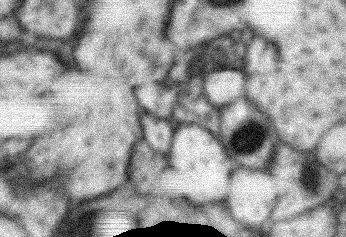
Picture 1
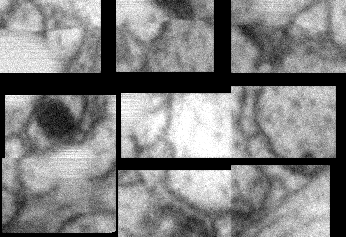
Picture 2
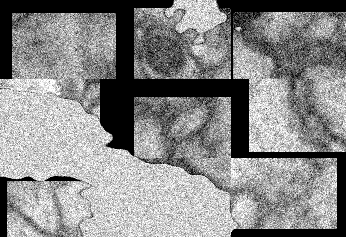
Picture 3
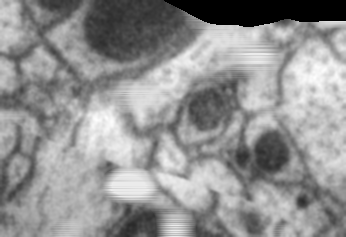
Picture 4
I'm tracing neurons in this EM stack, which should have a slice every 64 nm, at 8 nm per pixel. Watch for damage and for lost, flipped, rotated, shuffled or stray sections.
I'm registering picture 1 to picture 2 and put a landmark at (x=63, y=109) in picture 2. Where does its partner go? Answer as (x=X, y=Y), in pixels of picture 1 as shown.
(x=238, y=114)

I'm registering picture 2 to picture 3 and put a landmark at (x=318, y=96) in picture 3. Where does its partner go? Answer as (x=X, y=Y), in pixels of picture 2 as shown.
(x=270, y=113)

